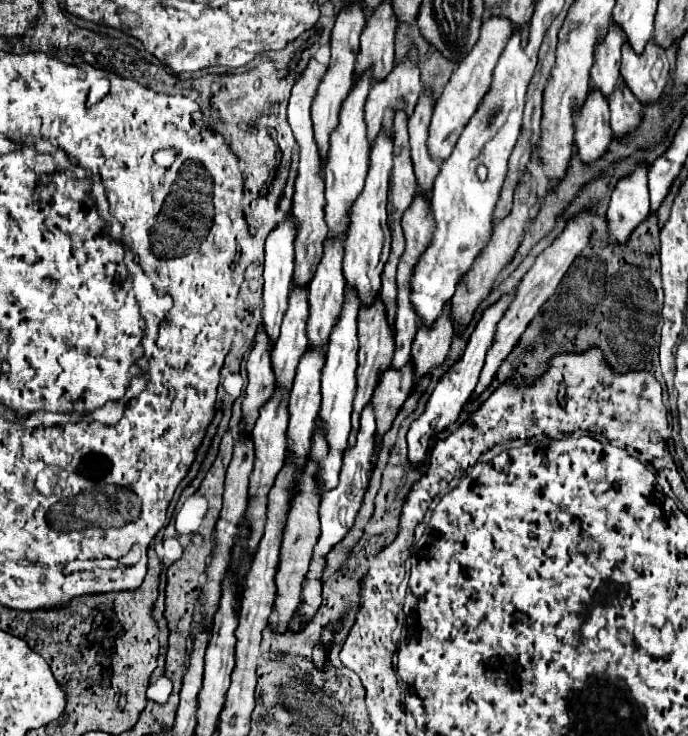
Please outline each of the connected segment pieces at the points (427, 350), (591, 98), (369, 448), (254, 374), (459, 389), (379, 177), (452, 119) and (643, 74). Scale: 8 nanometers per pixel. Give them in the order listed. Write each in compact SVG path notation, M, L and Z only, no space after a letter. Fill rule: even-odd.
M450 304L442 310L440 318L432 326L424 326L424 324L418 326L418 332L412 344L416 378L432 372L436 366L444 362L452 344L452 336L454 336L454 322L450 318Z
M596 88L590 90L586 102L574 110L574 142L580 152L580 160L592 162L600 158L612 140L612 128L608 118L608 98Z
M368 402L360 414L360 428L356 434L356 444L352 448L344 450L344 468L340 474L340 484L328 492L322 494L322 504L320 504L320 522L322 522L322 532L320 532L320 540L316 544L314 556L312 556L312 566L306 574L308 578L308 586L302 588L302 608L298 612L298 616L292 620L292 626L296 630L296 626L300 626L300 622L304 622L304 618L310 618L318 606L320 606L320 576L322 576L322 568L324 568L324 556L326 552L338 544L348 530L354 526L354 520L358 516L358 510L364 504L364 494L368 490L368 482L370 482L370 474L374 468L374 460L376 460L376 416L374 416L374 404Z
M264 326L258 328L256 332L256 342L254 348L248 356L248 388L246 388L246 398L242 402L242 424L250 432L256 414L260 406L272 396L272 390L276 386L274 380L274 368L272 368L272 350L274 344L266 332Z
M516 288L510 292L510 294L504 294L498 302L494 302L492 306L488 306L480 318L480 322L476 324L474 332L470 334L470 340L466 344L466 350L464 354L448 368L448 372L438 380L428 404L426 404L426 410L424 414L412 422L410 430L408 430L408 458L412 464L422 464L426 460L426 450L428 450L428 444L430 444L430 438L448 428L460 414L464 402L472 396L472 390L476 388L478 384L478 378L480 378L480 370L484 368L484 358L486 358L486 352L490 350L492 342L494 342L494 336L496 336L496 328L498 328L498 322L500 318L504 316L504 312L508 310L510 302L516 298Z
M388 108L384 114L384 126L372 144L372 166L368 170L366 184L358 194L356 202L352 204L352 212L350 212L350 228L348 228L346 254L344 254L344 276L346 276L346 286L356 286L360 290L360 302L372 302L372 298L380 292L380 274L390 252L386 202L388 202L388 186L394 166L394 114L396 110L392 108Z
M486 16L482 22L480 38L474 44L474 48L468 52L468 56L460 62L460 66L454 70L450 82L446 84L444 92L440 94L434 114L432 114L432 132L428 136L428 150L432 158L448 158L456 146L456 138L460 138L460 130L468 124L468 118L476 112L476 106L480 104L480 98L484 98L484 90L488 90L488 82L492 82L492 70L496 68L498 58L504 52L504 46L508 38L512 36L514 28L512 22L506 16Z
M654 38L646 44L642 54L636 54L634 48L624 42L620 74L640 102L658 100L670 78L670 62L666 58L666 50L658 46Z

